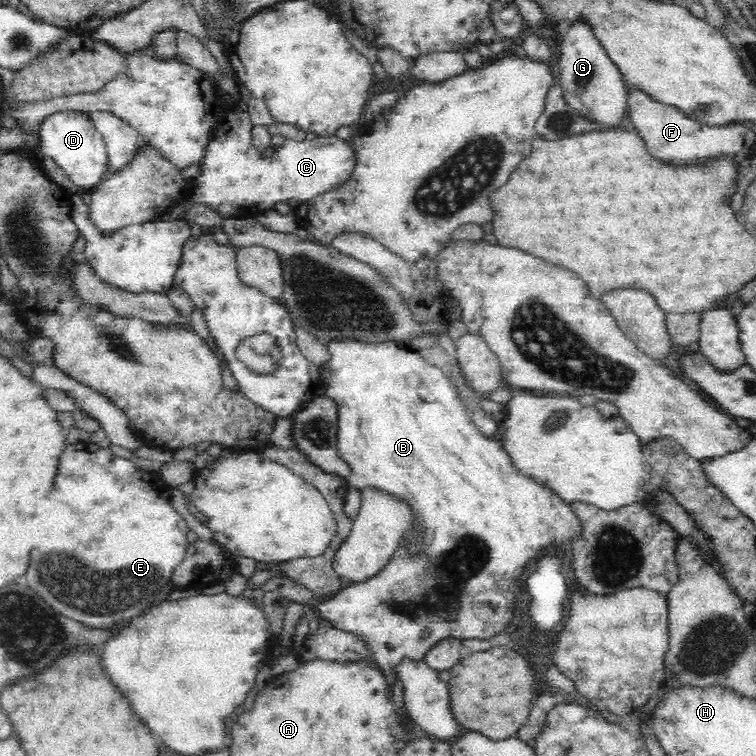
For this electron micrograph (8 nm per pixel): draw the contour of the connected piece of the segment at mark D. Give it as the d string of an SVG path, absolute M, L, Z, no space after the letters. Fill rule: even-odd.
M82 111L55 112L45 116L38 126L39 147L43 154L60 166L79 190L76 194L91 193L104 182L108 170L107 148L103 136L95 129L89 113Z

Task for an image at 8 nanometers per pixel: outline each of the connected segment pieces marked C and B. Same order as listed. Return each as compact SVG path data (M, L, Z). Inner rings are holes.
M240 100L232 106L228 116L224 118L222 132L212 137L207 144L207 153L203 159L200 176L191 182L190 200L211 207L219 212L221 218L250 219L255 218L261 211L274 208L277 202L296 199L301 204L321 196L324 192L340 188L354 174L356 157L349 140L338 139L336 135L314 136L313 140L301 141L286 139L279 147L274 147L275 153L272 156L262 156L262 152L251 144L251 129L248 105L246 101Z
M328 340L326 348L330 351L330 360L319 366L321 386L325 387L324 395L333 398L338 405L338 431L337 449L349 466L347 481L351 486L362 491L362 488L375 488L386 494L391 494L405 502L413 512L413 518L423 524L421 534L421 547L415 551L408 551L400 545L388 564L371 579L363 583L355 583L339 590L335 597L320 603L315 610L320 617L330 621L334 627L356 633L360 639L368 644L369 650L374 654L377 664L386 676L390 677L398 663L406 658L411 660L424 660L426 654L443 639L462 642L464 640L478 638L489 640L492 636L506 630L508 622L514 618L514 596L512 596L512 584L516 584L516 578L522 576L526 564L530 560L537 560L539 551L546 551L550 546L562 546L570 542L570 538L582 536L582 525L574 514L570 505L567 505L555 492L547 486L536 482L531 476L520 474L513 465L508 453L493 437L486 437L478 431L472 419L468 415L466 405L458 397L455 386L444 374L443 368L437 368L424 360L424 353L413 349L400 340L386 340L379 343L365 343L358 340Z

